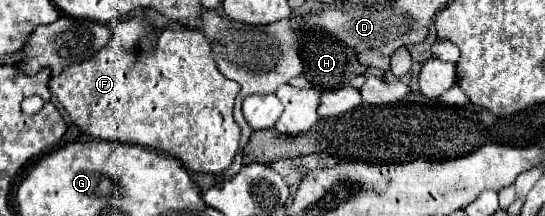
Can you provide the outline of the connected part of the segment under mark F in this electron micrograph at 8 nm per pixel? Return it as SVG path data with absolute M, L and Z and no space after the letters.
M164 29L158 35L156 51L150 55L136 55L136 51L122 51L114 39L90 61L68 67L58 77L50 79L50 91L58 97L72 121L88 135L98 139L134 143L156 149L184 163L194 173L224 173L240 151L240 125L234 121L232 109L240 85L226 79L214 65L210 43L200 31L172 31Z

